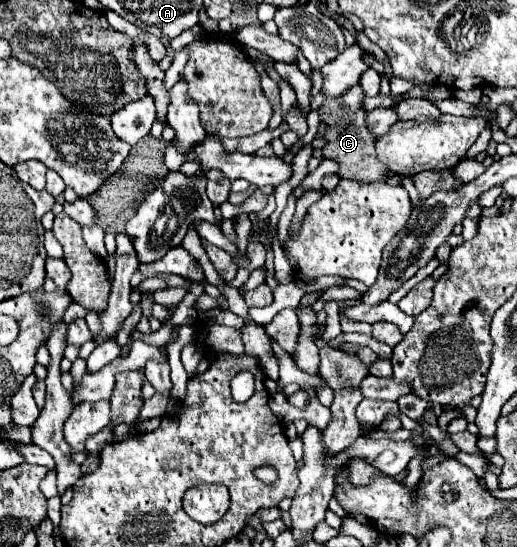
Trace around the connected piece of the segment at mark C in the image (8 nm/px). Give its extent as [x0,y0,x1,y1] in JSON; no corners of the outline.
[318,85,392,183]

